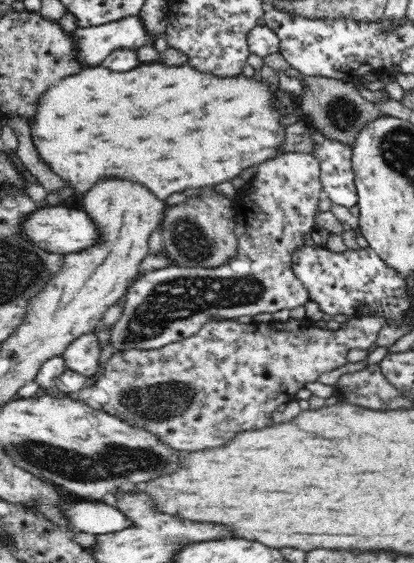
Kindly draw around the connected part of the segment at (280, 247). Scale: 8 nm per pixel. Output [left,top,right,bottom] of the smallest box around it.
[108,152,325,352]

